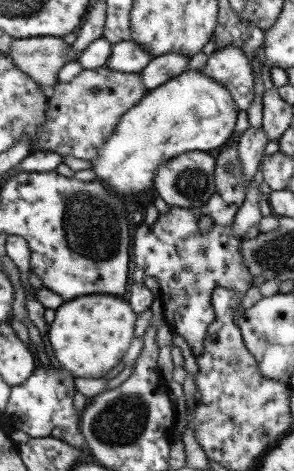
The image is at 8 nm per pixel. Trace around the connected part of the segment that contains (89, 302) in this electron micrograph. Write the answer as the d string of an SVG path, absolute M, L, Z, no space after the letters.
M87 295L65 301L55 310L55 319L49 326L49 341L56 359L75 378L104 378L131 348L137 314L127 296Z

